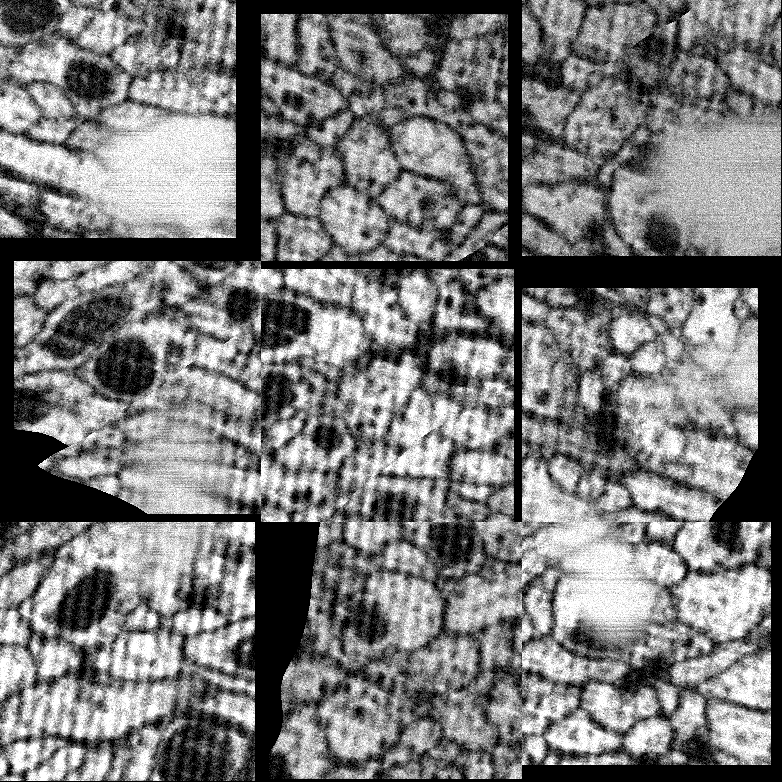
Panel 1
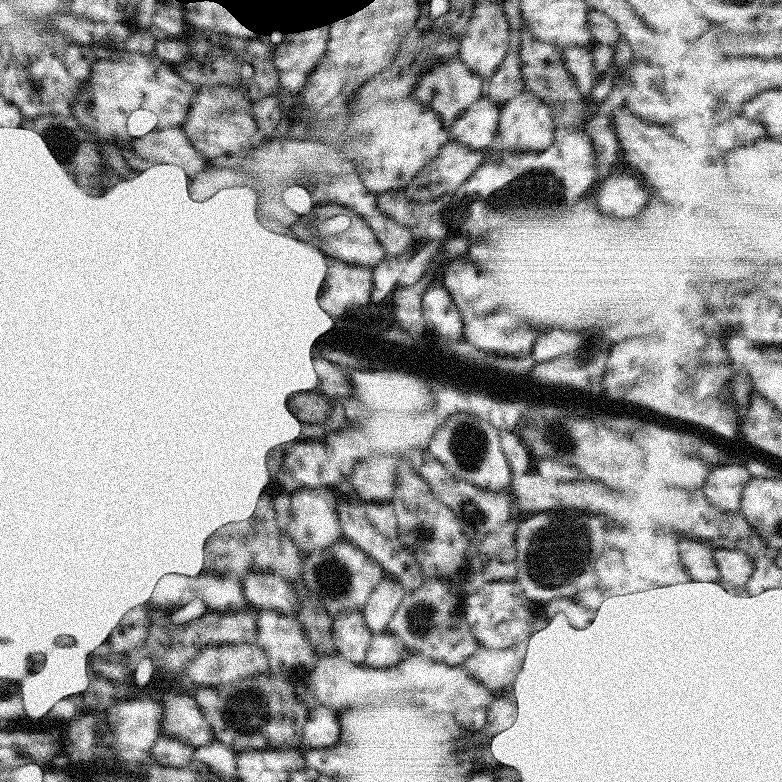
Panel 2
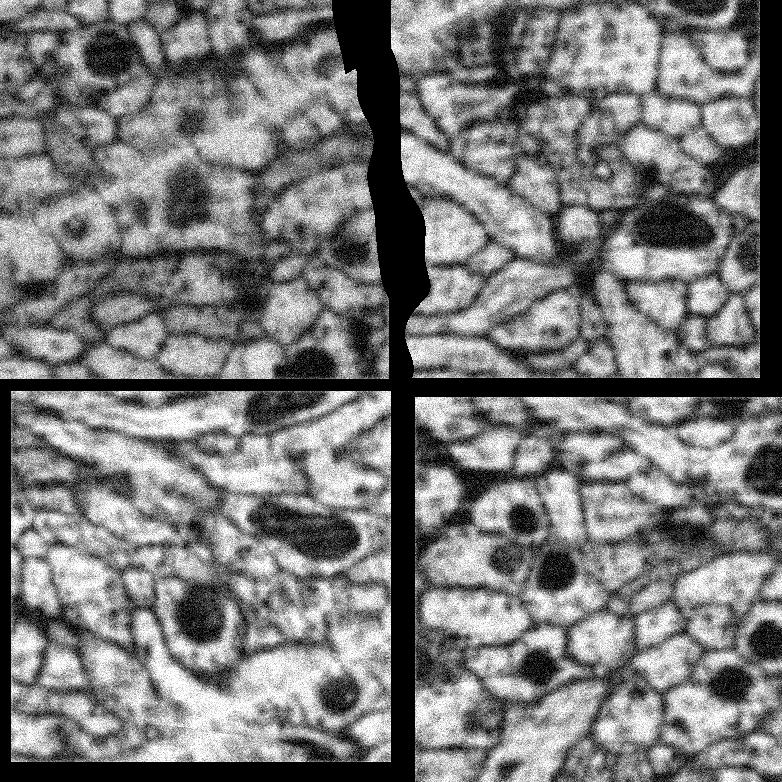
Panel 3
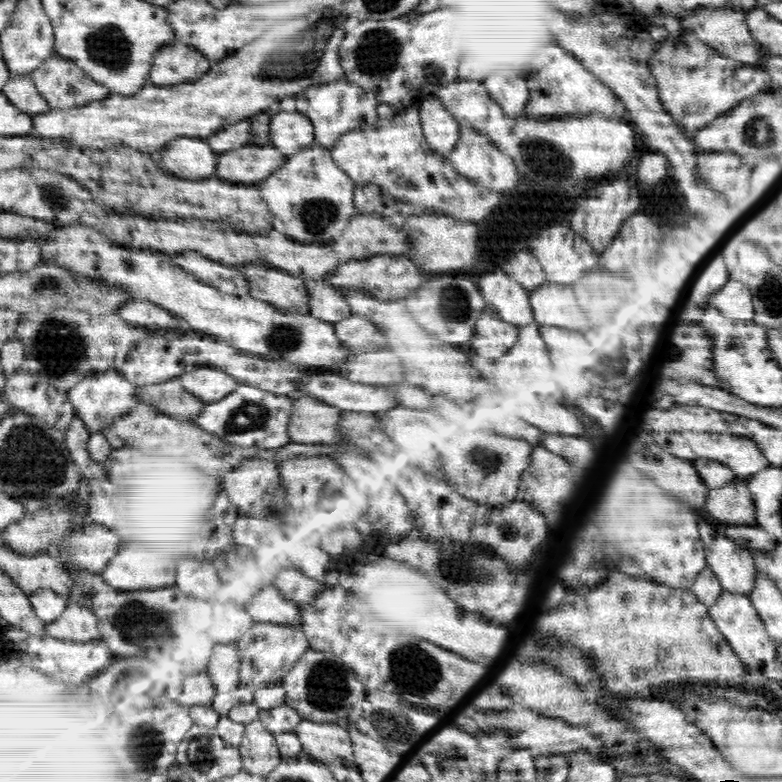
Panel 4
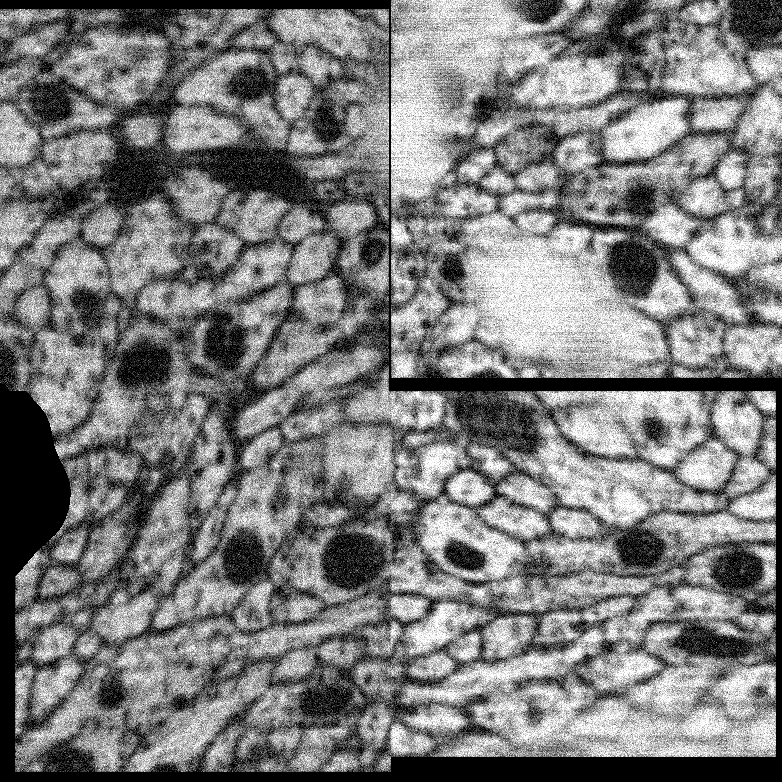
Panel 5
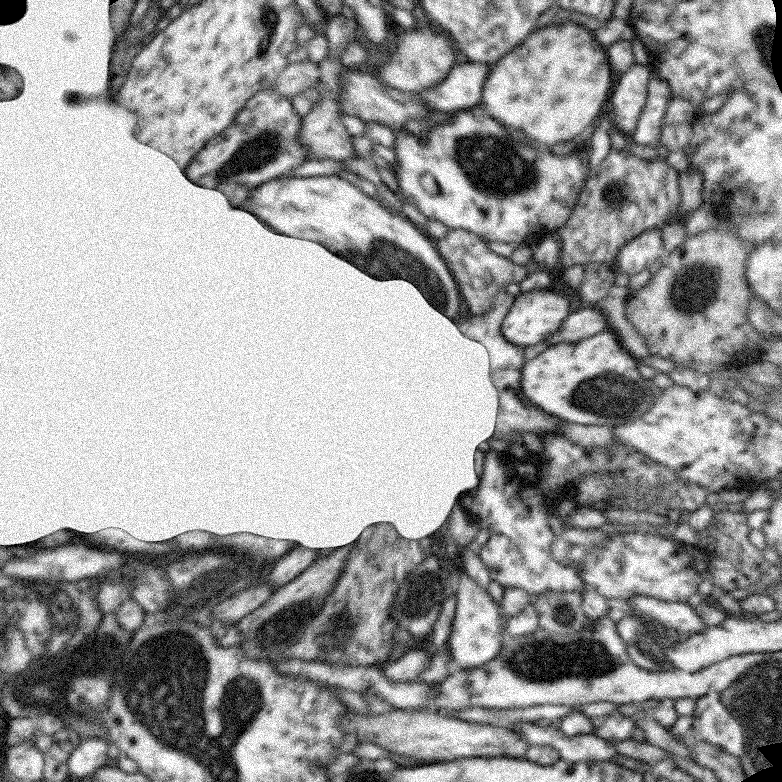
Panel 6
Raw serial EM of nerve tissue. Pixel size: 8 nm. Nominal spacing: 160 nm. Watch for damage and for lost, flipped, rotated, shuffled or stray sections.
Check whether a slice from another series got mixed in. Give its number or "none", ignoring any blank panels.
6

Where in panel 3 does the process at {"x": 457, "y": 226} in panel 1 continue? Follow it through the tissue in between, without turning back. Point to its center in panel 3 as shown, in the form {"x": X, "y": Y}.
{"x": 652, "y": 627}

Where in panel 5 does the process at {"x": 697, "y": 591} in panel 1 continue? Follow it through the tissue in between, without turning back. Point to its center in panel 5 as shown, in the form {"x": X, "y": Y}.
{"x": 356, "y": 43}

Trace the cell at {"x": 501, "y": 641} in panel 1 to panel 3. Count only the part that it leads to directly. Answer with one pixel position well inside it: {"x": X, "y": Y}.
{"x": 535, "y": 179}

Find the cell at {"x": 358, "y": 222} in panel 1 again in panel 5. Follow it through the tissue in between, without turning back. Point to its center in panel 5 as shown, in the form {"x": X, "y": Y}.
{"x": 469, "y": 489}

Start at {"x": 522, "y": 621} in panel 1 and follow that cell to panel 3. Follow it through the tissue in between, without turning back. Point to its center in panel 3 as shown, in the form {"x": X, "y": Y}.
{"x": 577, "y": 224}

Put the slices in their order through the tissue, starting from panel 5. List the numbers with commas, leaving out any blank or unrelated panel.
5, 4, 3, 2, 1

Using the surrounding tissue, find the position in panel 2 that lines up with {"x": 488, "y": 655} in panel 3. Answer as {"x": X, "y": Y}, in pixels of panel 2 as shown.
{"x": 348, "y": 190}

